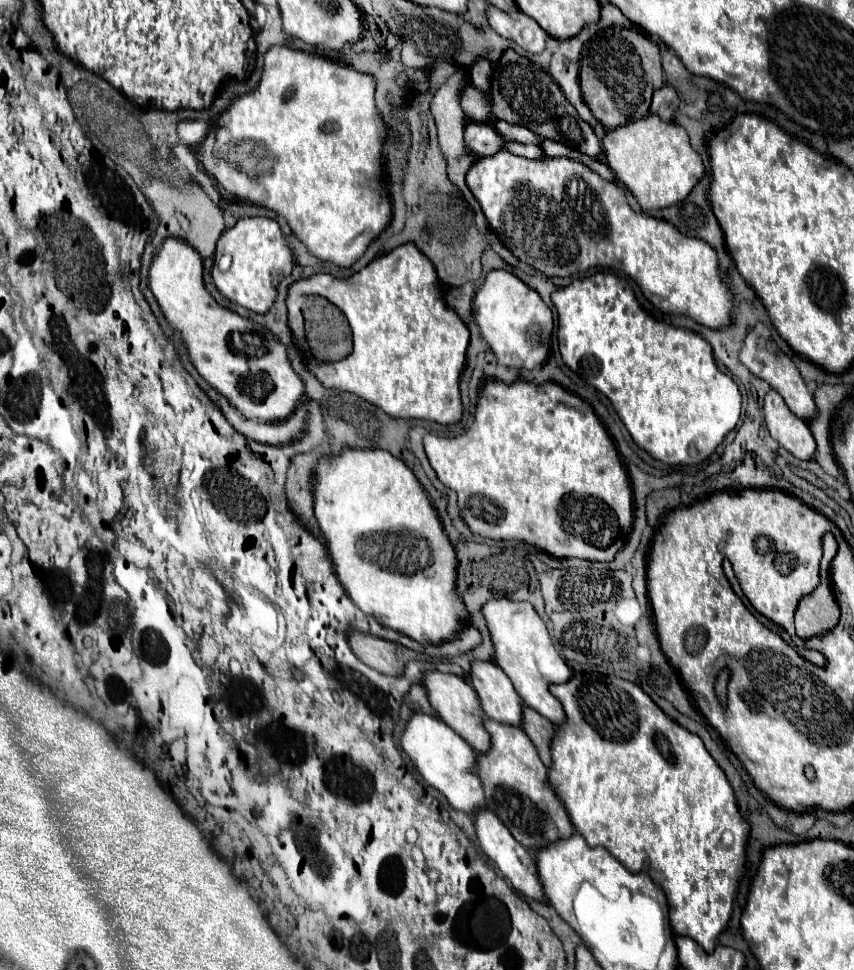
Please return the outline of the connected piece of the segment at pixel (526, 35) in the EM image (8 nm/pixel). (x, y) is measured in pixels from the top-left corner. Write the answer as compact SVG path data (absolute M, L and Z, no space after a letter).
M489 6L487 18L495 32L499 32L503 38L513 40L525 52L541 54L545 50L545 42L547 42L549 34L521 10L501 12L499 8Z

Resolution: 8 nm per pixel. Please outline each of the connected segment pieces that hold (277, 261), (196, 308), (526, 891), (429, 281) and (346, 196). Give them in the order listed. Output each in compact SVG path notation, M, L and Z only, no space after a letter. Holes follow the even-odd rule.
M241 218L233 228L227 228L217 240L213 280L217 290L229 300L265 314L277 298L277 284L293 270L293 250L281 234L281 228L271 218ZM229 254L233 258L227 270L219 268L219 260Z
M169 238L153 258L149 270L149 286L155 294L165 318L169 324L181 332L193 366L197 372L217 390L221 392L245 418L259 418L265 422L281 422L287 420L305 394L305 384L301 376L293 370L291 360L287 356L287 348L269 332L265 326L251 322L249 318L241 318L239 314L219 306L213 296L207 292L203 282L203 262L195 248L191 248L181 238Z
M479 810L475 812L473 816L475 820L475 826L477 826L477 838L479 838L479 844L483 848L483 852L497 864L497 868L503 872L505 878L511 880L513 888L517 892L521 892L523 896L527 898L533 898L533 900L539 900L539 902L545 902L545 892L543 892L543 884L537 876L537 868L535 868L535 858L531 854L531 850L525 850L509 832L509 828L497 818L497 814L493 814L491 810Z
M407 242L393 248L349 278L317 274L299 280L289 290L289 302L301 308L305 330L301 352L305 354L307 368L321 384L361 396L393 418L423 418L439 424L461 420L459 376L465 366L469 328L445 302L433 262L415 244Z
M275 46L267 52L265 56L265 68L263 68L263 78L261 84L257 86L257 90L235 98L231 102L231 106L223 112L221 124L215 130L215 138L213 134L209 134L205 138L205 142L199 146L197 158L201 160L203 168L231 194L245 198L253 204L271 208L273 212L277 212L279 216L283 216L291 228L291 232L309 248L309 252L313 252L313 256L321 258L321 260L329 260L335 262L337 266L351 266L353 262L357 262L363 252L367 250L367 246L371 244L373 238L377 238L389 224L391 220L391 200L385 192L385 184L383 184L383 146L387 142L389 136L393 136L385 124L385 120L381 118L381 114L375 108L375 78L371 74L363 74L357 72L351 66L333 62L329 58L323 58L319 54L311 54L311 52L303 52L303 50L293 50L293 48L285 48L285 46Z

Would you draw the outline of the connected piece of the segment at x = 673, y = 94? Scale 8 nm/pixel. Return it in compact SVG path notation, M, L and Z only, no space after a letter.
M665 84L663 88L659 88L653 94L653 104L651 104L649 112L661 116L663 120L673 120L673 114L677 112L677 106L679 106L677 90L671 84Z

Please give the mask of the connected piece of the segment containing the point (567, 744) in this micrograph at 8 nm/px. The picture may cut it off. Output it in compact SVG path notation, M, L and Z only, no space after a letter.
M597 672L589 674L577 674L569 682L553 686L551 692L561 700L565 712L567 712L567 722L557 728L557 734L551 742L551 756L553 756L553 768L549 770L549 784L555 788L557 796L565 804L569 818L575 826L575 830L591 844L591 846L603 846L615 856L629 872L641 872L643 868L649 872L651 880L657 882L669 902L669 924L675 934L689 936L697 940L705 952L713 952L719 934L727 926L737 894L737 884L741 876L745 874L745 862L747 862L747 838L749 838L749 822L741 816L733 788L725 776L725 772L719 768L719 764L713 760L713 756L707 752L703 740L671 720L639 686L621 680L621 678L611 678L603 676Z

